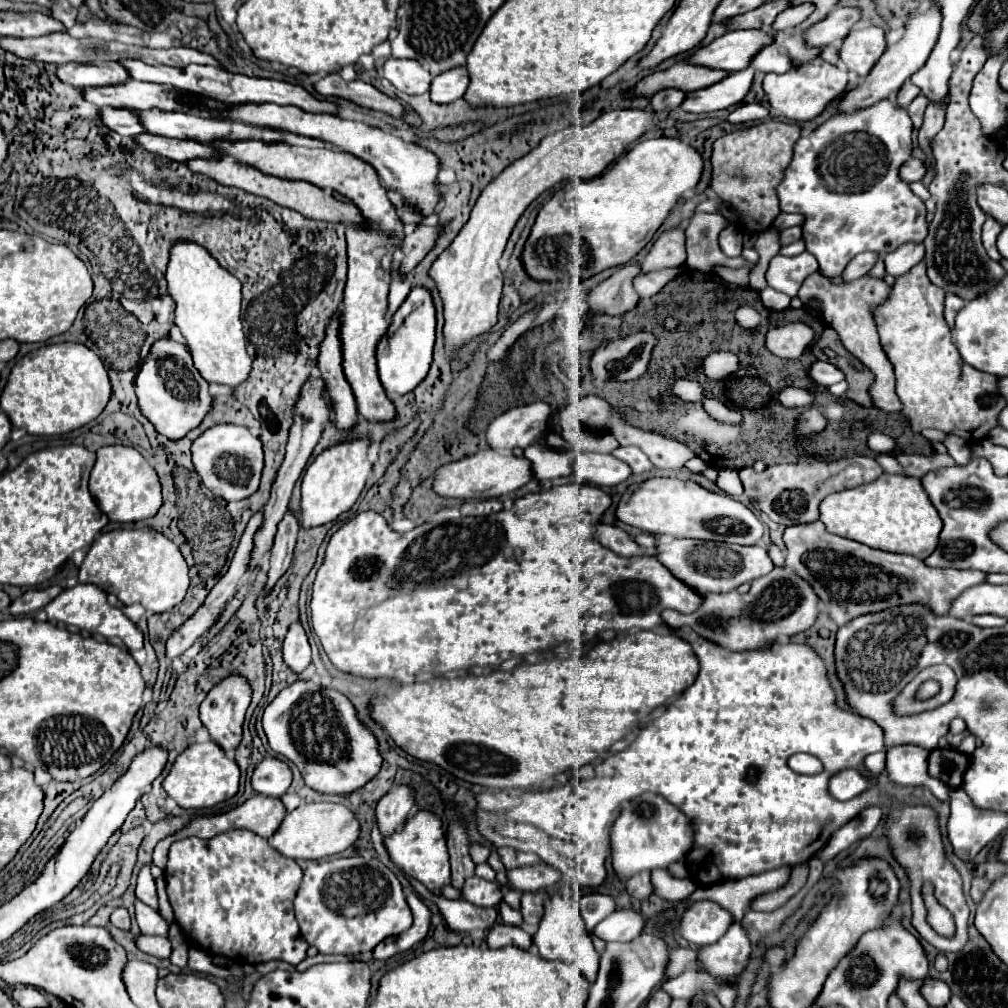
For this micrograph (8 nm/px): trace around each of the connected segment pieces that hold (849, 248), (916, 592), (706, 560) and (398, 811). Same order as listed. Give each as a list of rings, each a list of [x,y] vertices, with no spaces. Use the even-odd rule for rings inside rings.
[[[882,100],[866,110],[838,114],[796,142],[794,158],[778,186],[780,210],[804,216],[802,238],[806,250],[816,256],[824,276],[840,276],[846,264],[860,252],[882,250],[888,254],[908,242],[920,244],[928,236],[926,206],[898,172],[912,156],[912,130],[908,112],[892,100]]]
[[[820,520],[786,526],[782,538],[786,544],[786,566],[790,566],[798,576],[806,578],[814,590],[818,590],[822,608],[826,606],[828,616],[838,626],[844,626],[858,614],[914,602],[928,604],[934,614],[942,616],[948,614],[952,602],[964,590],[986,582],[986,574],[978,570],[930,568],[914,556],[874,550],[856,540],[830,534]]]
[[[670,540],[656,544],[656,558],[682,578],[690,588],[698,590],[700,594],[710,592],[730,592],[744,582],[752,582],[758,576],[768,574],[774,564],[768,552],[762,546],[740,546],[740,544],[726,544],[726,542],[706,542],[706,540]]]
[[[394,784],[376,806],[376,818],[382,834],[388,834],[390,830],[396,830],[402,826],[406,816],[410,814],[410,808],[414,806],[414,790],[406,784]]]

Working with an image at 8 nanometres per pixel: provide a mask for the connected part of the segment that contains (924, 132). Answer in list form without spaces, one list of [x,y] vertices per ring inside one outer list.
[[[948,96],[940,102],[930,102],[928,108],[926,108],[926,114],[924,114],[924,124],[918,132],[918,140],[920,140],[920,146],[926,154],[930,154],[930,138],[934,134],[938,134],[944,126],[944,112],[946,112],[946,106],[948,106]]]

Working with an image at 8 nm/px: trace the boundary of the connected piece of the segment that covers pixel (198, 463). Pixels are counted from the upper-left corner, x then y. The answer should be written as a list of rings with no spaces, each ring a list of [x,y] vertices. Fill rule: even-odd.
[[[216,424],[192,442],[192,464],[196,468],[196,474],[202,478],[202,484],[216,496],[224,498],[226,502],[242,500],[258,490],[264,466],[262,442],[260,438],[252,436],[244,426]]]

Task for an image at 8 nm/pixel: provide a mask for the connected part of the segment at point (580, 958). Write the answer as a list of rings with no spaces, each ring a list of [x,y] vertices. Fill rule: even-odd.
[[[558,894],[550,896],[546,900],[544,916],[538,924],[536,934],[532,936],[532,942],[536,942],[536,946],[540,950],[540,956],[550,958],[550,960],[558,958],[558,960],[564,960],[564,962],[574,962],[582,970],[586,980],[594,982],[596,972],[598,972],[598,958],[600,956],[592,946],[592,938],[590,938],[588,930],[584,928],[584,920],[582,920],[576,898],[562,898]]]

